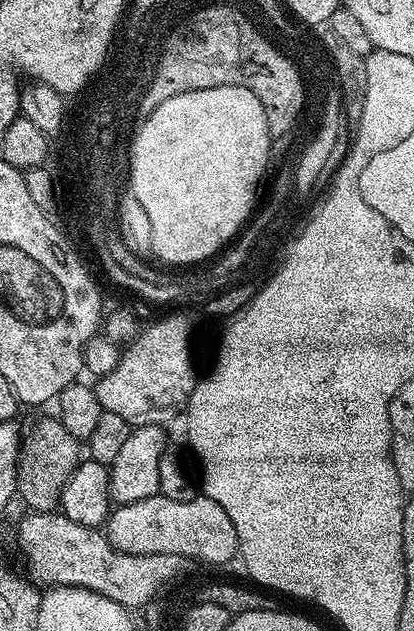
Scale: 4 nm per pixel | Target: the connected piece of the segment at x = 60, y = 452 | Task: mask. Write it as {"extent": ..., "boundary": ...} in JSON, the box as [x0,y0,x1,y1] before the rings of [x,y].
{"extent":[16,416,81,513],"boundary":[[[44,416],[26,428],[20,441],[20,460],[16,463],[16,491],[19,499],[24,499],[25,509],[55,513],[60,507],[62,490],[81,459],[81,441],[73,438],[58,418]]]}

